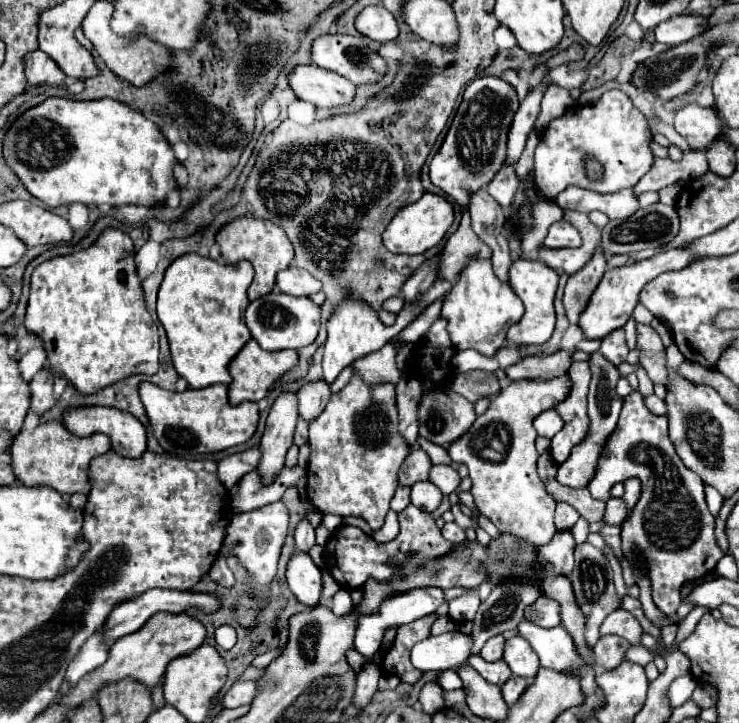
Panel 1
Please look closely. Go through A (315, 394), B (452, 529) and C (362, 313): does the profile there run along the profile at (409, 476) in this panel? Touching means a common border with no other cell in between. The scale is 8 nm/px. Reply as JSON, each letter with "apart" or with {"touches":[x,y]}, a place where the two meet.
{"A":"apart","B":"apart","C":"apart"}

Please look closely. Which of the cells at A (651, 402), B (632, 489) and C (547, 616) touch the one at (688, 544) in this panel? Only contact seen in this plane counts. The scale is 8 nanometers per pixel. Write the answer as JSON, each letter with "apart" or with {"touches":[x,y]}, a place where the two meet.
{"A":{"touches":[649,410]},"B":{"touches":[640,491]},"C":"apart"}

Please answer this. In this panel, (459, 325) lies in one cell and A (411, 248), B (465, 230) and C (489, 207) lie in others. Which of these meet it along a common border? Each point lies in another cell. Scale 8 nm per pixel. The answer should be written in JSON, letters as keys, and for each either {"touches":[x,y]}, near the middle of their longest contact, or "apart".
{"A":"apart","B":{"touches":[468,264]},"C":{"touches":[495,274]}}

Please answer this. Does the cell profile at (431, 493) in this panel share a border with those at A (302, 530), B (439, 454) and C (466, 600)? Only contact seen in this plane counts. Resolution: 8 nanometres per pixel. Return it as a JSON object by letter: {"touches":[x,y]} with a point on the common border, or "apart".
{"A":"apart","B":"apart","C":"apart"}

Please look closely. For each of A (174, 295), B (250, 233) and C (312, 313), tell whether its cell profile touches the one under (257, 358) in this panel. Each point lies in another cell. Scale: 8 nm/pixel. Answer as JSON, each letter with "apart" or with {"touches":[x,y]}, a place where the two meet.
{"A":{"touches":[233,359]},"B":"apart","C":{"touches":[270,350]}}

